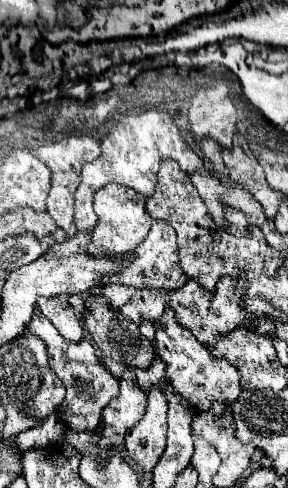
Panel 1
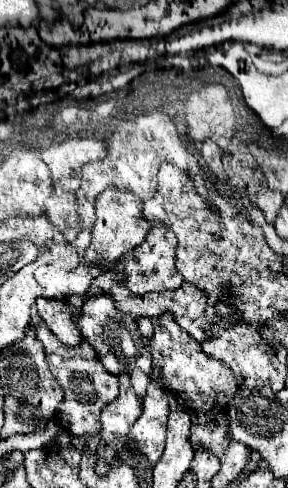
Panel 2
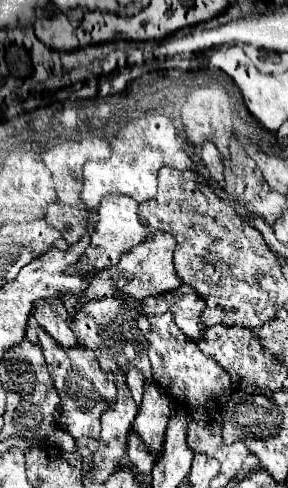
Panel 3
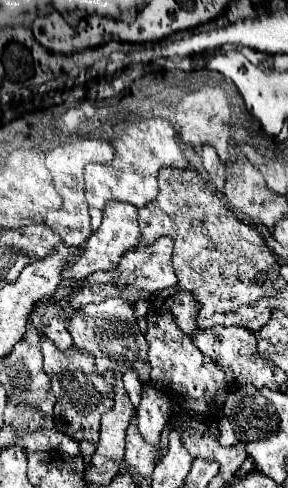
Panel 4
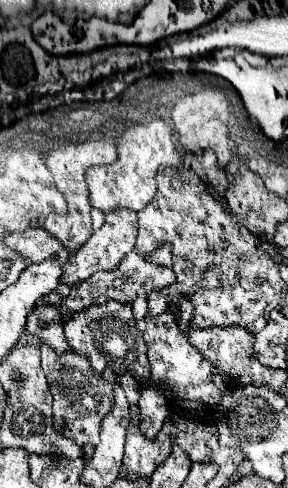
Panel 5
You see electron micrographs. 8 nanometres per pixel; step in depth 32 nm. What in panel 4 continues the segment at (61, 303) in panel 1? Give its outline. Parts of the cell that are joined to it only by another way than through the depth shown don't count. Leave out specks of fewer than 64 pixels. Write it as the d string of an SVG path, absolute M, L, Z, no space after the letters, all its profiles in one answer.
M54 300L38 302L36 306L38 308L34 308L34 312L30 314L34 326L44 332L44 336L48 336L60 350L68 350L72 346L72 336L66 326L68 314L64 312L64 308Z

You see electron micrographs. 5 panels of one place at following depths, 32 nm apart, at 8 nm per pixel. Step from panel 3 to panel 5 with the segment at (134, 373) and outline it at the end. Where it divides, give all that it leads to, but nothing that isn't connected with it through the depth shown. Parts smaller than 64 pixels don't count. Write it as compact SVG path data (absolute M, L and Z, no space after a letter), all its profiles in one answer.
M125 373L120 377L120 383L129 402L137 405L140 399L140 388L135 378L130 373Z

